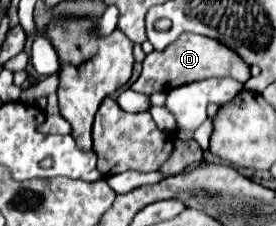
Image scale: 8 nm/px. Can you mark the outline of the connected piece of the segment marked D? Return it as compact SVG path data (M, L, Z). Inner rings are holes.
M183 33L165 51L161 51L161 53L153 51L145 57L143 71L141 71L139 79L131 85L131 89L137 93L149 95L155 91L169 91L169 89L187 85L191 81L201 81L201 79L209 79L209 77L231 77L231 79L237 79L239 83L245 83L251 75L249 75L249 67L245 67L241 57L237 57L233 51L229 51L215 39L201 37L195 33Z

